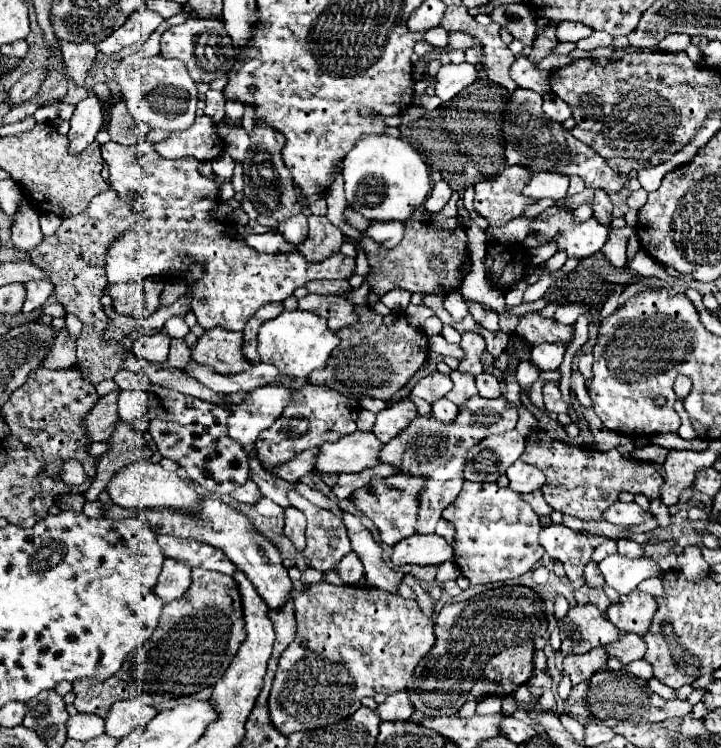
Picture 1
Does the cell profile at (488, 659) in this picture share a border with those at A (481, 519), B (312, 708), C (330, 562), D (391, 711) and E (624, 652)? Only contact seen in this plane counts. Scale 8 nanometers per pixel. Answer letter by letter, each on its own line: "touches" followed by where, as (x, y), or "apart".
A: touches (500, 582)
B: touches (424, 654)
C: apart
D: touches (410, 700)
E: apart

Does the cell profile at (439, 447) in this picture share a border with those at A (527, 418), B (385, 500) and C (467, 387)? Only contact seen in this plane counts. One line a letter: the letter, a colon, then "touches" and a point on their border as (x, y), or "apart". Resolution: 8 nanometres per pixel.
A: touches (517, 418)
B: touches (417, 495)
C: touches (467, 399)

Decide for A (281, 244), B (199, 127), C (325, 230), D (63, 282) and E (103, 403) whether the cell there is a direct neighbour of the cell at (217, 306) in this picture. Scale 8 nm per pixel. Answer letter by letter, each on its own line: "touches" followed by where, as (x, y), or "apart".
A: touches (266, 252)
B: touches (172, 159)
C: touches (319, 261)
D: touches (118, 234)
E: apart

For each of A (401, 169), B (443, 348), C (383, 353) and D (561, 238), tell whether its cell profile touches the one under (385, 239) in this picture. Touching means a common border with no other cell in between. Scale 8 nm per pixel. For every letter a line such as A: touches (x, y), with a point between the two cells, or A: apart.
A: touches (388, 220)
B: apart
C: apart
D: apart

